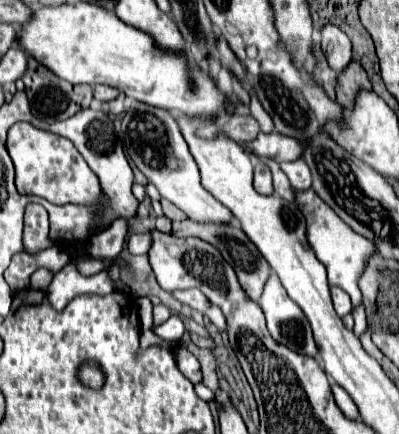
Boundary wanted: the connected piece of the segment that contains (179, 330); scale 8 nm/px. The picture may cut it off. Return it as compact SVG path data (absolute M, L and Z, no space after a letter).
M172 314L166 322L162 322L154 328L154 334L164 338L164 340L170 340L170 342L180 342L180 338L184 334L184 324L182 324L180 316Z

